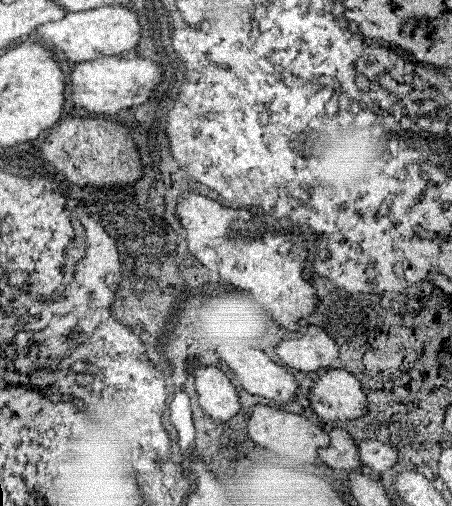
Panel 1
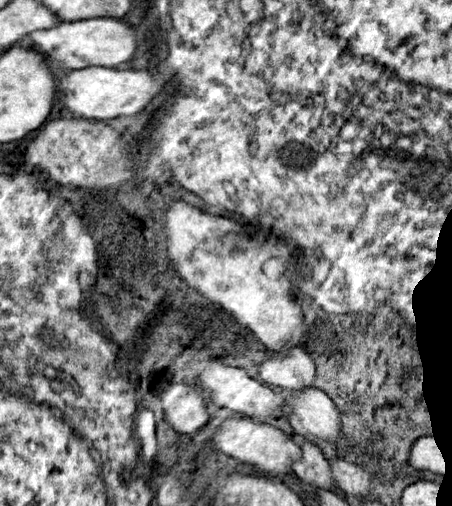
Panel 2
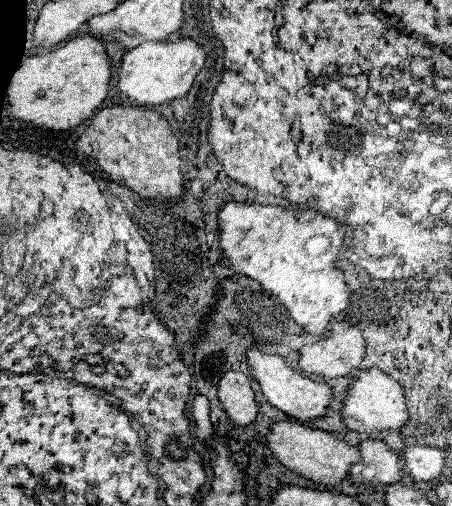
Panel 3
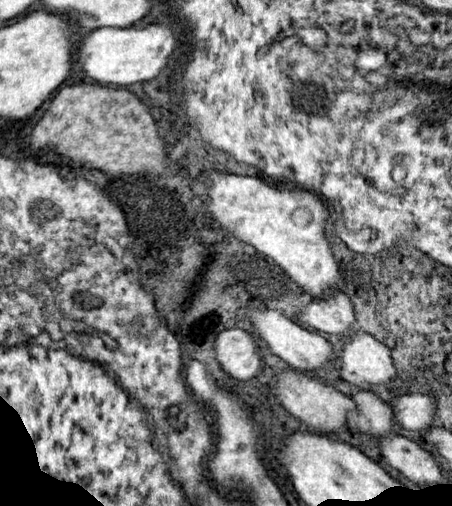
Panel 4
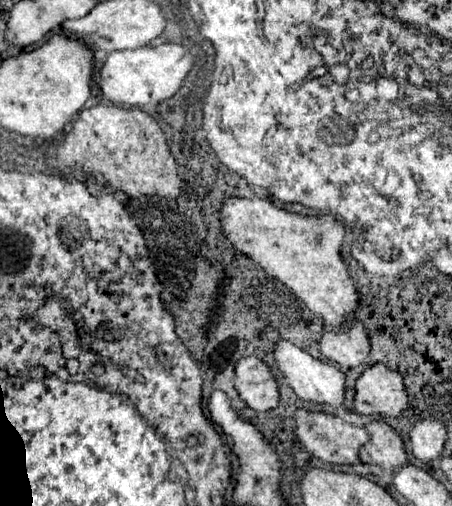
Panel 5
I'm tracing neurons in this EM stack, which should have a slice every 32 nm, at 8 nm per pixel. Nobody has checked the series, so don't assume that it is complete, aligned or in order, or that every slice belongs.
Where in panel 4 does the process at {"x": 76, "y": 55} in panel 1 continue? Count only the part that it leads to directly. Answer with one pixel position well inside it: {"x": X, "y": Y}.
{"x": 109, "y": 1}

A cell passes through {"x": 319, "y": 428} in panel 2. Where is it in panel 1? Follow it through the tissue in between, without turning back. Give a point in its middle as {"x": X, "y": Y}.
{"x": 337, "y": 395}

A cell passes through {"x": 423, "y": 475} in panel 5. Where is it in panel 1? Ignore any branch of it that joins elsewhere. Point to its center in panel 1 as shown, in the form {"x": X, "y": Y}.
{"x": 369, "y": 495}

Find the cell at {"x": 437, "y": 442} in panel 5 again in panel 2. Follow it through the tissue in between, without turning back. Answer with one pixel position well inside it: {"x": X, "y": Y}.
{"x": 352, "y": 480}

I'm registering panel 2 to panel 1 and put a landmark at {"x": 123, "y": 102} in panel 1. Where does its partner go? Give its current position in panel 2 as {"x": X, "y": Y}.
{"x": 111, "y": 110}

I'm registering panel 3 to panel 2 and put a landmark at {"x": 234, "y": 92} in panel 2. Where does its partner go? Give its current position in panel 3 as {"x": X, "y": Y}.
{"x": 270, "y": 68}

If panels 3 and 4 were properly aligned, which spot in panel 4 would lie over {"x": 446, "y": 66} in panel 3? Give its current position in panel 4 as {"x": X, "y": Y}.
{"x": 420, "y": 21}

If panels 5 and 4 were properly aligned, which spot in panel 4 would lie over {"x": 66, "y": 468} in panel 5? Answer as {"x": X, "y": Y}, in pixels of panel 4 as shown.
{"x": 54, "y": 446}

